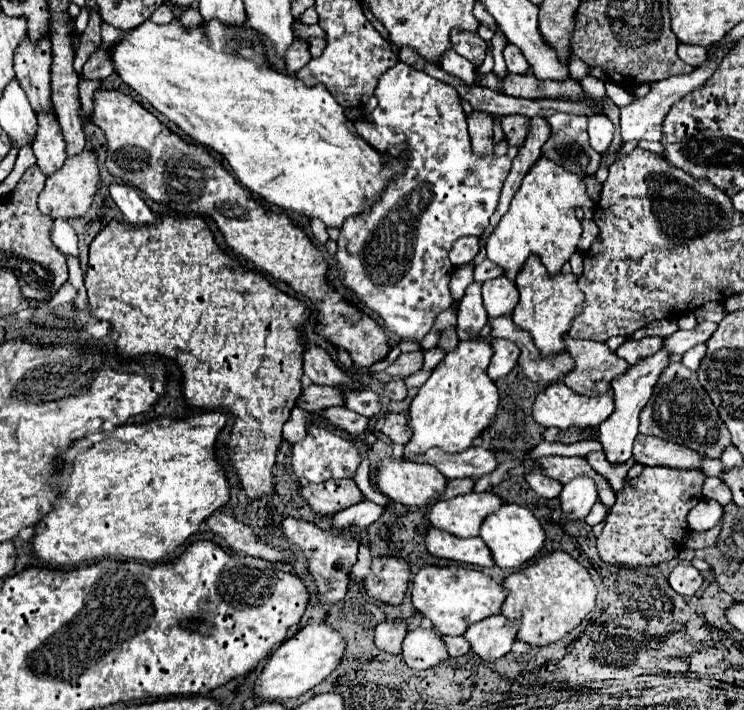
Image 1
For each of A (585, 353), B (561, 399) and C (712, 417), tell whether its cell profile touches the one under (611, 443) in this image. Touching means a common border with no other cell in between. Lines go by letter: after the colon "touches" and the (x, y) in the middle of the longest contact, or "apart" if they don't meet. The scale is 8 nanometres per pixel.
A: touches (618, 376)
B: touches (612, 412)
C: touches (649, 397)

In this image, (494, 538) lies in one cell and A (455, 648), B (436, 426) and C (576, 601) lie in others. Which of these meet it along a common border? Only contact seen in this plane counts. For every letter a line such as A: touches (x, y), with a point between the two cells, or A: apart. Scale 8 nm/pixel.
A: apart
B: apart
C: touches (524, 565)

